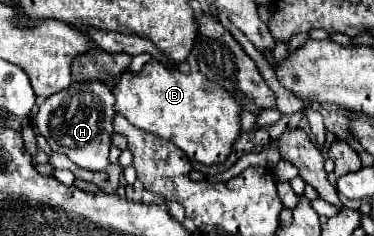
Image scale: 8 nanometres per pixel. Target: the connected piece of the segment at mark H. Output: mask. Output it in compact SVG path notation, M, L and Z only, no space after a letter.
M81 81L71 83L65 91L57 91L47 97L33 119L39 133L49 141L51 149L67 155L75 165L87 171L103 171L109 165L109 147L111 147L111 119L115 97L111 87L103 81Z

